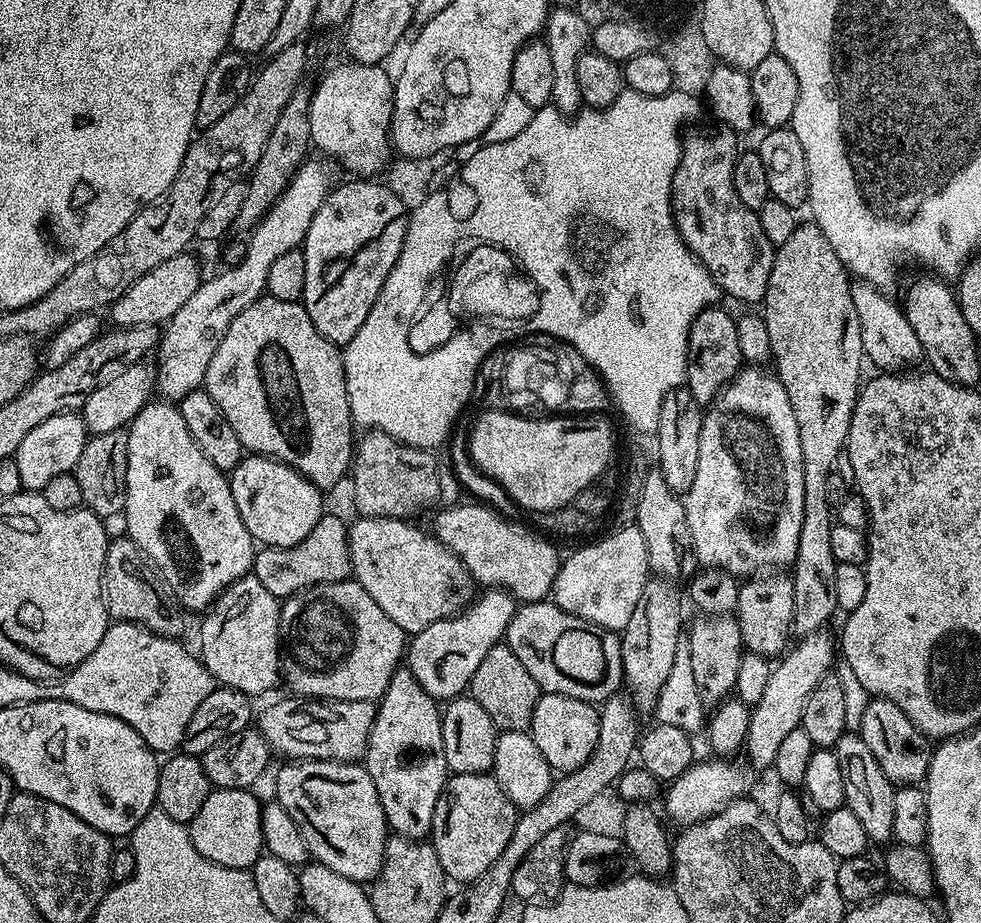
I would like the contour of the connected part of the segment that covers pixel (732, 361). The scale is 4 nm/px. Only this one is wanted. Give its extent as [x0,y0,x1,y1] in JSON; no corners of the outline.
[684,307,745,406]

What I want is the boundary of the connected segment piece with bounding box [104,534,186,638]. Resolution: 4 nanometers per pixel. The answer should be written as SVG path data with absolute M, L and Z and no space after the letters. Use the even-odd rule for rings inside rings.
M127 535L113 539L108 545L104 563L104 601L109 617L113 621L125 620L131 624L140 624L159 636L183 637L185 609L163 587L156 588L151 580L154 568L144 551Z

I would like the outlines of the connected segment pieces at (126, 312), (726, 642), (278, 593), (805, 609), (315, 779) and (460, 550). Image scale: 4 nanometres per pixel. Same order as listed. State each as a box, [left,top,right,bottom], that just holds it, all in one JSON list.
[[110,255,202,328],[686,614,746,710],[251,514,352,598],[762,222,866,636],[274,760,390,882],[431,502,562,604]]

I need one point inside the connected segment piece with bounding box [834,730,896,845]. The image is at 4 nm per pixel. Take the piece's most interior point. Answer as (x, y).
(870, 795)

